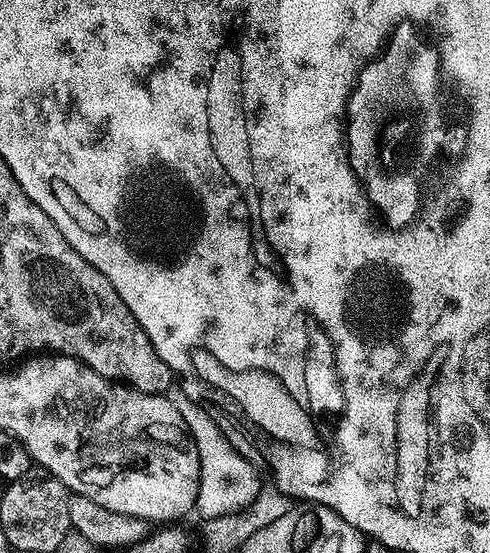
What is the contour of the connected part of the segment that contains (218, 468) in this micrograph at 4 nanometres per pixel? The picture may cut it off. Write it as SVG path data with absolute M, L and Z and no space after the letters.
M178 389L171 390L168 397L174 402L180 417L185 421L190 436L194 438L196 453L200 457L197 514L202 514L203 520L218 521L221 515L230 517L234 511L248 506L264 483L263 480L258 480L253 465L246 460L247 456L238 450L220 423L218 427L217 421L214 420L217 418L207 408L199 407Z

